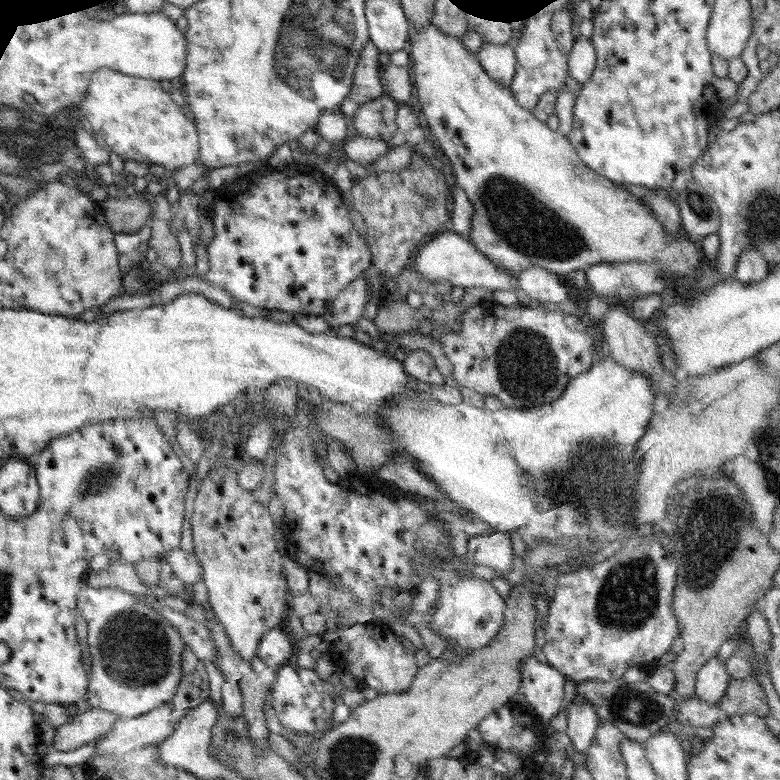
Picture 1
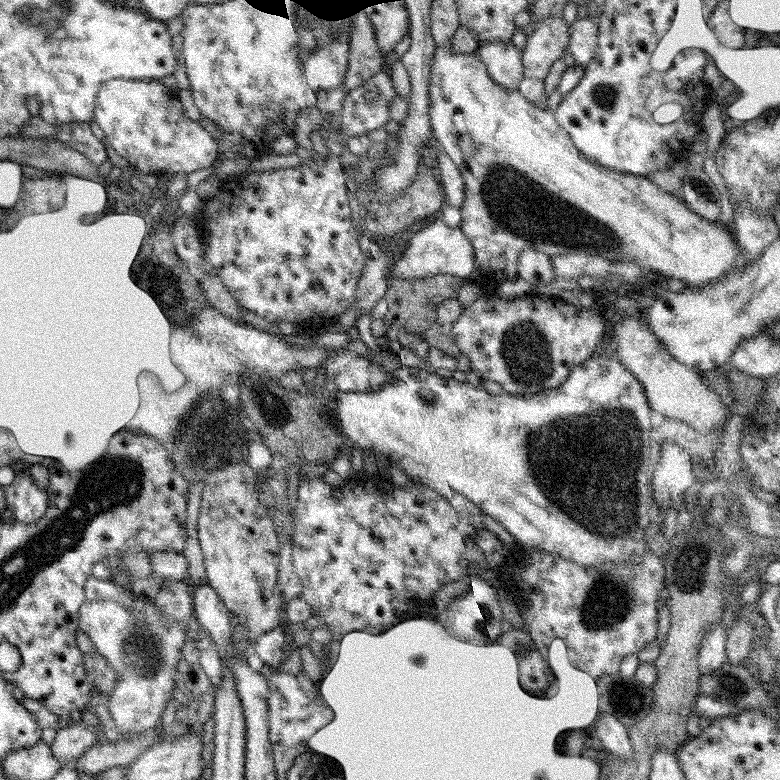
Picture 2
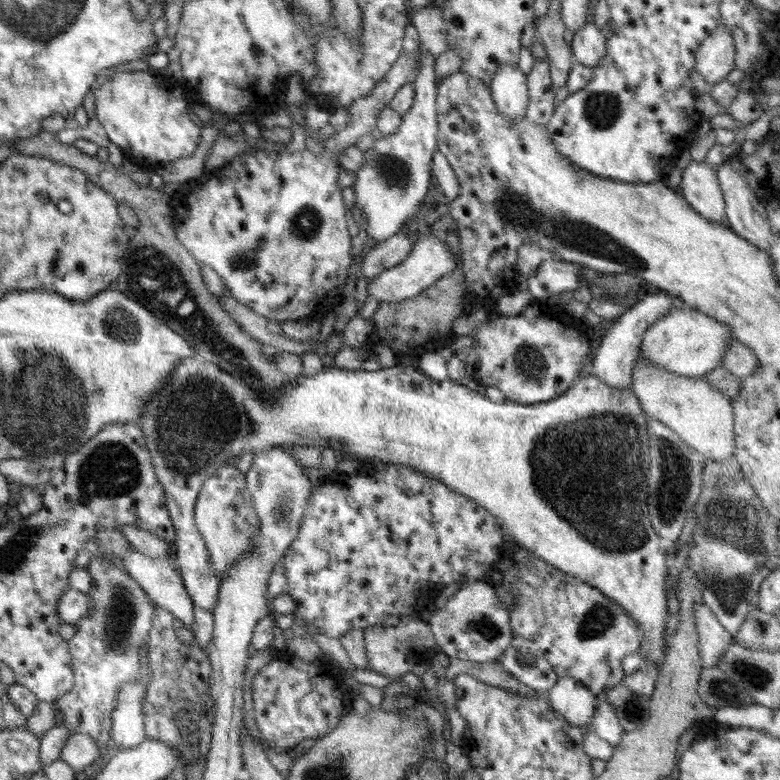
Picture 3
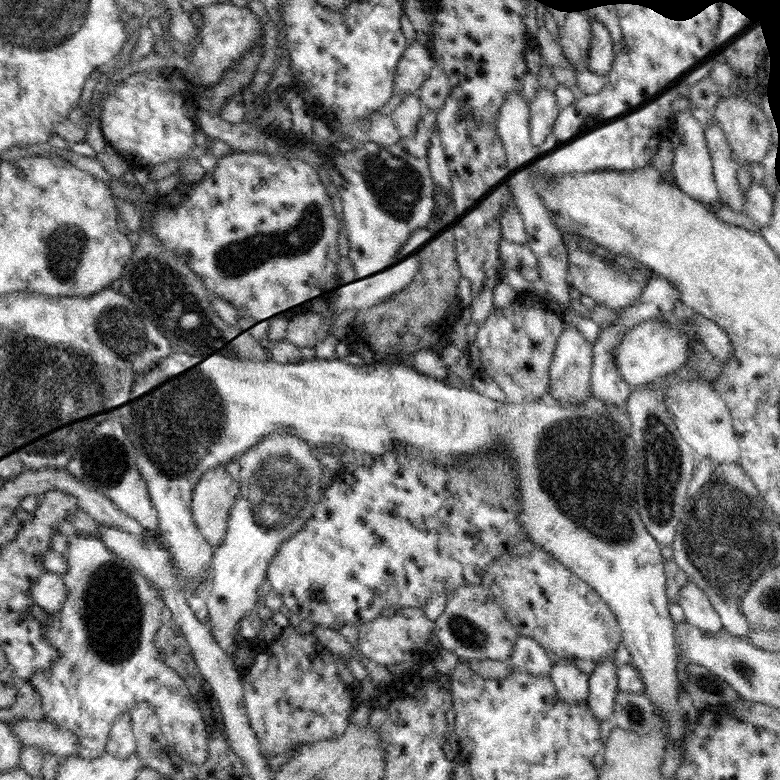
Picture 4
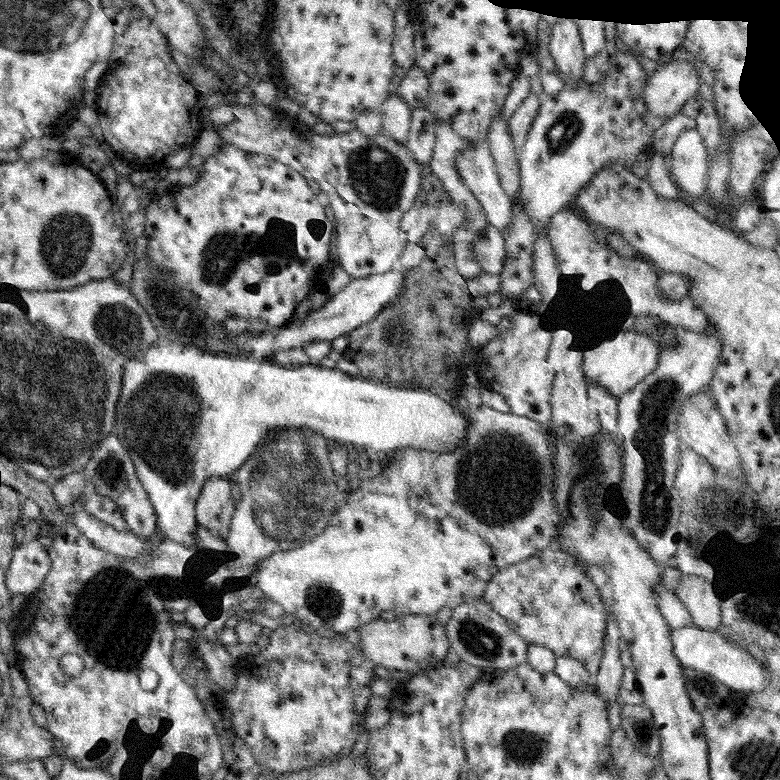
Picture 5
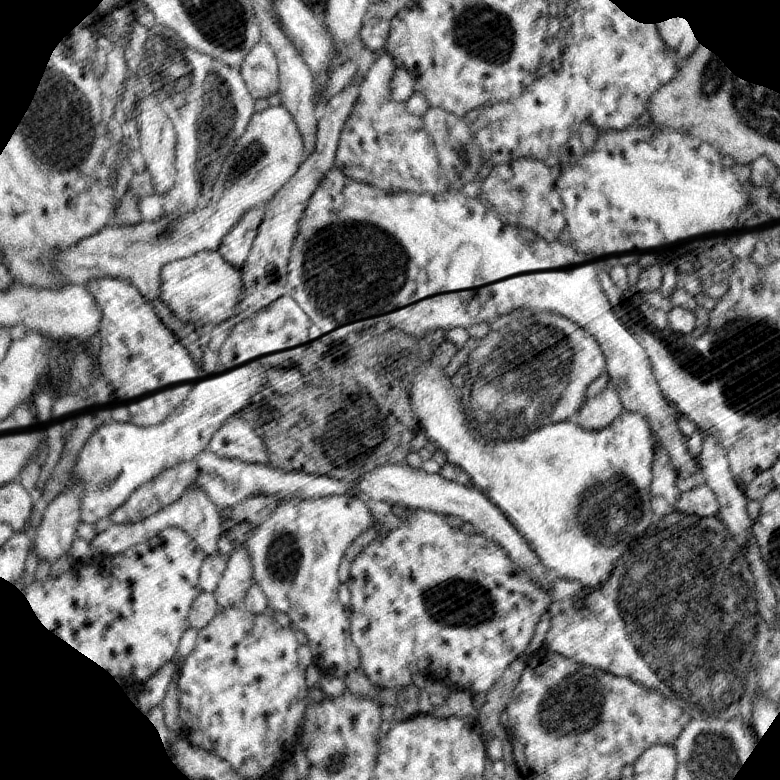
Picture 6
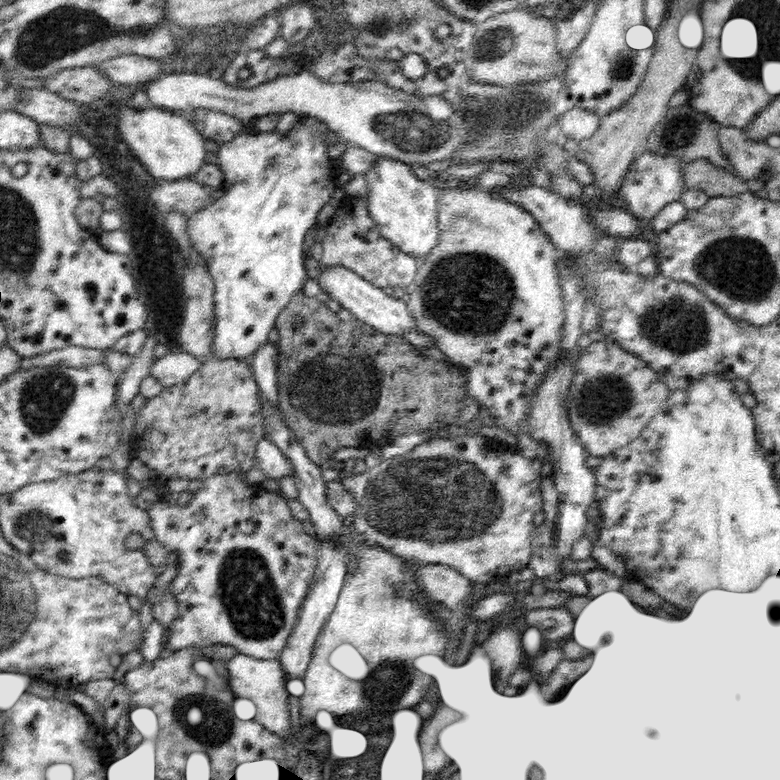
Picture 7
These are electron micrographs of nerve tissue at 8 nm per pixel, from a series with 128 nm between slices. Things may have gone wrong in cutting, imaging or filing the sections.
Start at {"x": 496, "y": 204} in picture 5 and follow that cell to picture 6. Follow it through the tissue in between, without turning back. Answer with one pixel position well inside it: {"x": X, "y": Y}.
{"x": 194, "y": 513}

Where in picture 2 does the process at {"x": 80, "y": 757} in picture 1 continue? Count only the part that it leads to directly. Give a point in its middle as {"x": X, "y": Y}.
{"x": 37, "y": 766}

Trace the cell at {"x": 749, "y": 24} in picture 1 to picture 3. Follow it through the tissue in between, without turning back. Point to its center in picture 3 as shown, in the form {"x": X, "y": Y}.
{"x": 716, "y": 56}

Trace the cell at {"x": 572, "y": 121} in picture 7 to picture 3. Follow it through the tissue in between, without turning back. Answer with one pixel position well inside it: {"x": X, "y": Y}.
{"x": 713, "y": 637}

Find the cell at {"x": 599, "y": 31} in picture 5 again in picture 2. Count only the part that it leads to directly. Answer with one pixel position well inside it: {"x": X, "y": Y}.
{"x": 583, "y": 34}

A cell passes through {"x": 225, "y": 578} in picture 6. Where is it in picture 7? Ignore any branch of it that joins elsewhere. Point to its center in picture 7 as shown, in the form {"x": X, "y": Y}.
{"x": 173, "y": 368}

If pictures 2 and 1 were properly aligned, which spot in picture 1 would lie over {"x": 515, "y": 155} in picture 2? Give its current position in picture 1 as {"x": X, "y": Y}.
{"x": 513, "y": 167}

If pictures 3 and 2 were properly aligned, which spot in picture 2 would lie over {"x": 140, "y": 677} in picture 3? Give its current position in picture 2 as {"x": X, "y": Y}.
{"x": 143, "y": 686}

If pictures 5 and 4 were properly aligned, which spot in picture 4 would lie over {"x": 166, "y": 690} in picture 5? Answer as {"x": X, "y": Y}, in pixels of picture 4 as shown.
{"x": 157, "y": 680}

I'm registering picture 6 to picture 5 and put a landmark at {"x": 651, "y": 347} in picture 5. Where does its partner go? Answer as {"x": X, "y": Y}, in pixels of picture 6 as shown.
{"x": 152, "y": 278}

